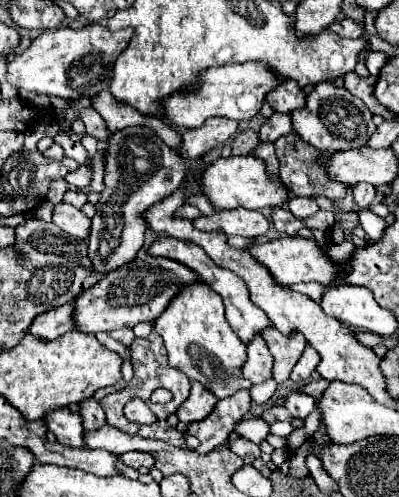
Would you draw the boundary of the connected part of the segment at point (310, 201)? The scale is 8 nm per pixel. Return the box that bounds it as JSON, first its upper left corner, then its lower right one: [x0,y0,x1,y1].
[288,196,320,220]

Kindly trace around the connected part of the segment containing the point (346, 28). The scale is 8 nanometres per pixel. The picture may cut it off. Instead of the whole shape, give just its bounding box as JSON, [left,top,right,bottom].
[330,18,364,38]

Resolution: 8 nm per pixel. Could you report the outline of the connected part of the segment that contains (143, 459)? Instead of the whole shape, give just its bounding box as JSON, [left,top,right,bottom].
[120,452,154,470]

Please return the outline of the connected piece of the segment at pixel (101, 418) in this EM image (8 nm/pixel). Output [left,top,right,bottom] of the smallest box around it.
[80,397,106,432]

